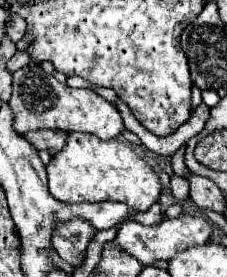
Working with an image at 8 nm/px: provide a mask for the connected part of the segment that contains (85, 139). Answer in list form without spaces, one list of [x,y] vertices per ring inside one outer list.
[[[69,133],[67,145],[47,165],[49,191],[63,203],[125,201],[137,211],[147,211],[161,197],[159,175],[127,145],[117,139],[101,141],[91,133]]]

